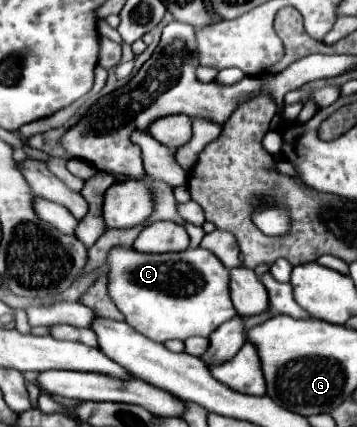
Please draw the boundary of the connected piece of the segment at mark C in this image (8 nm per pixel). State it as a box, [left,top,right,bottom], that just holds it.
[108,246,236,344]

